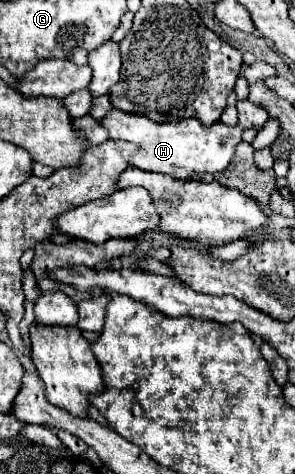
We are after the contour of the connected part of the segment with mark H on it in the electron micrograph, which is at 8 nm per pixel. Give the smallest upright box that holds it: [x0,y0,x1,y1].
[100,108,242,180]

